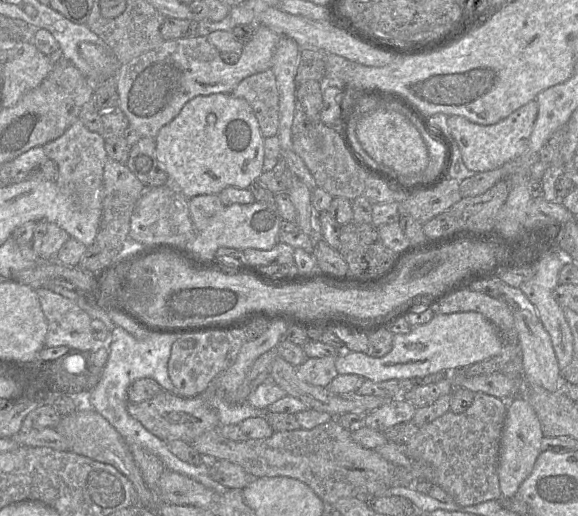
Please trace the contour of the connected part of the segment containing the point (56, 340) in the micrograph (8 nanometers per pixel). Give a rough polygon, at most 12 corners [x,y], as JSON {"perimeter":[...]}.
{"perimeter":[[36,289],[45,347],[90,353],[92,318],[73,300]]}

